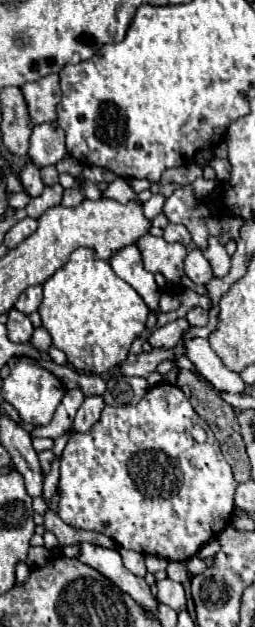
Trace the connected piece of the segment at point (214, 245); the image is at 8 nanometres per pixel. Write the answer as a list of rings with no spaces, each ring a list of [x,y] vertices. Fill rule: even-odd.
[[[209,238],[209,248],[203,250],[203,254],[205,254],[205,258],[209,260],[209,264],[211,264],[215,276],[225,276],[225,274],[229,272],[229,266],[231,266],[229,262],[231,262],[231,260],[229,260],[225,248],[223,248],[215,238]]]

